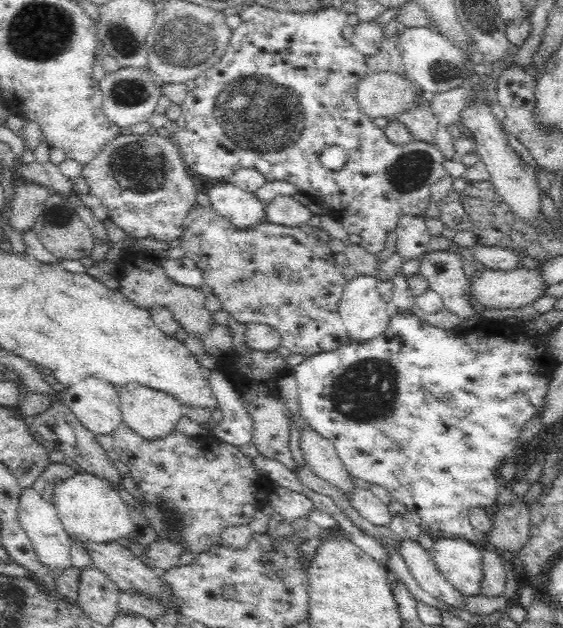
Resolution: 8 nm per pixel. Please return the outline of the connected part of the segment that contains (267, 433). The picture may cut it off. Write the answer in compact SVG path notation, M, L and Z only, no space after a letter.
M253 350L247 353L226 354L219 359L215 370L219 370L229 377L235 389L240 393L246 411L254 420L252 443L258 449L258 453L268 459L278 460L295 474L297 463L293 460L289 448L290 429L294 425L292 414L284 406L279 389L275 384L280 376L284 376L287 371L292 369L286 369L286 363L276 351Z

